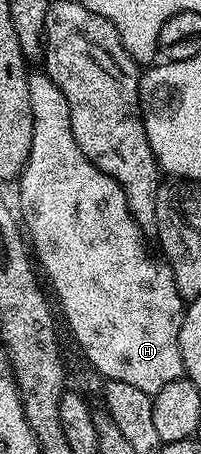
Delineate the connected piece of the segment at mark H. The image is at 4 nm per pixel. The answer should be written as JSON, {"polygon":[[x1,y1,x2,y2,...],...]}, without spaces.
{"polygon":[[31,72,29,78,34,116,32,151,16,186,20,221,32,242,33,256,44,277,46,272,52,293,54,288,55,295,62,300,66,325,83,355,90,360,87,361,89,368,106,381,132,383,132,387,140,387,145,393,158,393,160,387,183,376,178,336,184,302,176,291,172,271,161,256,146,253,147,234,136,223,120,183,100,171,100,167,93,165,84,151,80,151,73,138,64,91,60,91,58,84,45,72]]}

